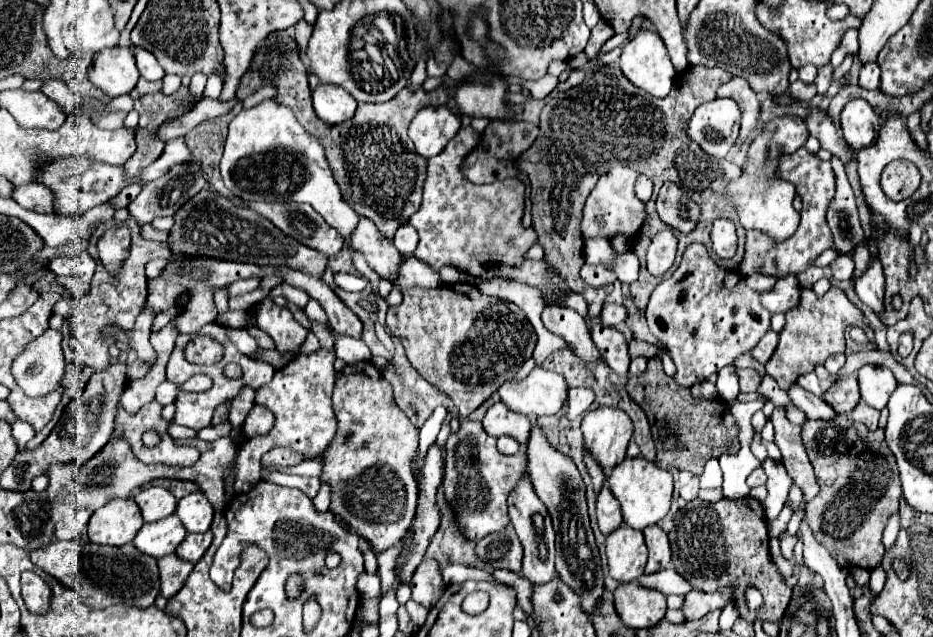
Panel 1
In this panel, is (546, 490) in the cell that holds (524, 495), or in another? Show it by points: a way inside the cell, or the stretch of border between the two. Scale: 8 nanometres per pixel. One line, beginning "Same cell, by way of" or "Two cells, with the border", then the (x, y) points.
Two cells, with the border (527, 475), (537, 497), (544, 503), (552, 519), (556, 533), (556, 557), (554, 560), (556, 570)

